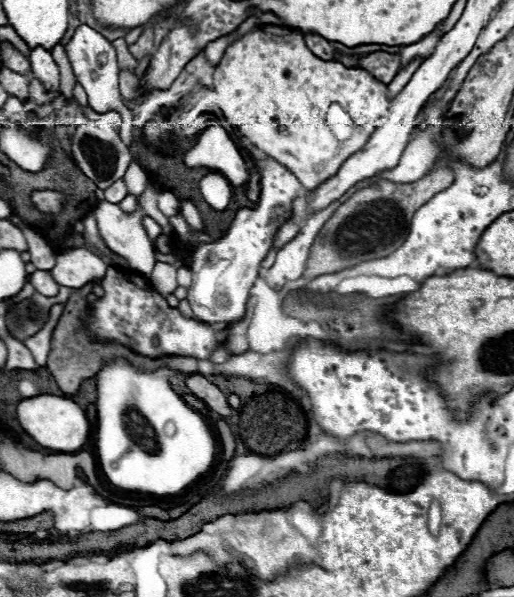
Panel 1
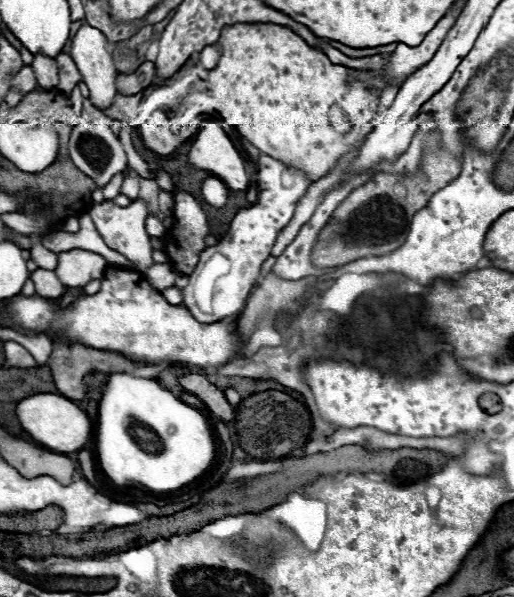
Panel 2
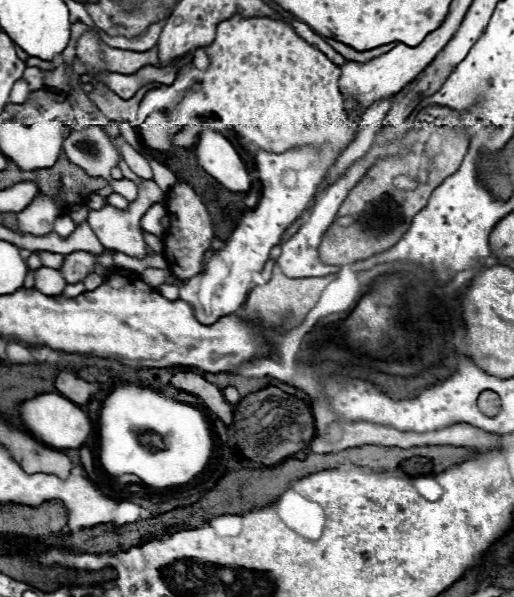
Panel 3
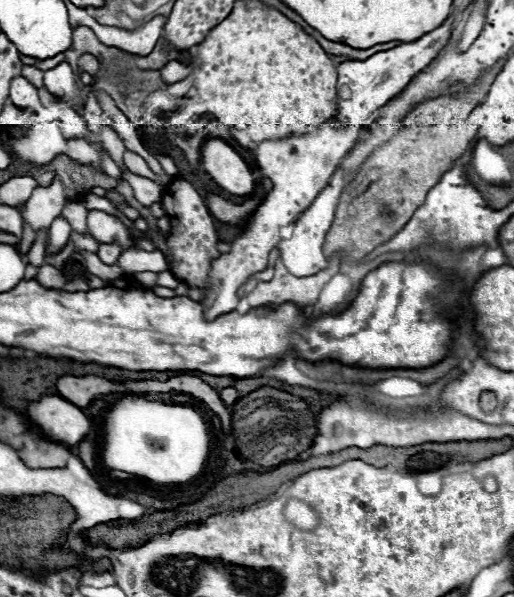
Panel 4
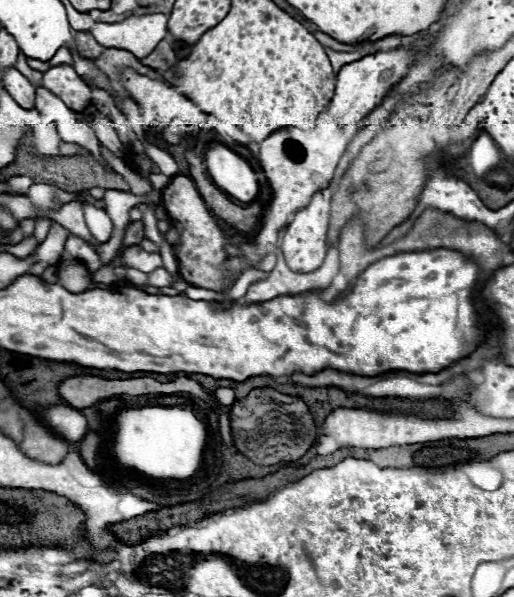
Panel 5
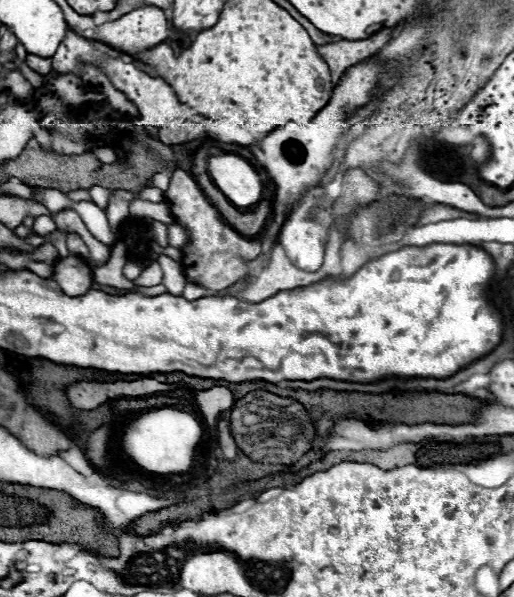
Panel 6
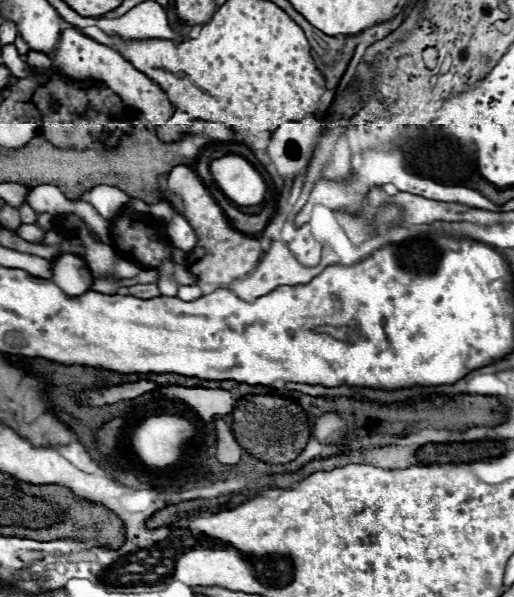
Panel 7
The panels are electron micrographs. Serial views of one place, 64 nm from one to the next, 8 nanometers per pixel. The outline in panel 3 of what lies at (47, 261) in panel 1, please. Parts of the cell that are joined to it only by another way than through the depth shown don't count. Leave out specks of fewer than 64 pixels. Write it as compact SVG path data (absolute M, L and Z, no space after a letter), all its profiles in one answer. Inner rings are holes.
M42 252L40 258L42 258L42 266L54 268L54 270L60 270L62 268L62 262L64 262L64 256L62 254L52 254L52 252Z

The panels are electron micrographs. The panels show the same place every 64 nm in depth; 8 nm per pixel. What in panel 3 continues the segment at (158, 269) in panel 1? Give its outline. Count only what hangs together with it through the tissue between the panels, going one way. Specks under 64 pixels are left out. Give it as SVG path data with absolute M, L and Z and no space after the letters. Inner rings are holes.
M150 268L150 270L146 270L146 272L140 274L140 278L142 278L146 284L154 286L154 288L158 288L160 284L164 284L166 276L170 276L170 270L154 270L154 268Z

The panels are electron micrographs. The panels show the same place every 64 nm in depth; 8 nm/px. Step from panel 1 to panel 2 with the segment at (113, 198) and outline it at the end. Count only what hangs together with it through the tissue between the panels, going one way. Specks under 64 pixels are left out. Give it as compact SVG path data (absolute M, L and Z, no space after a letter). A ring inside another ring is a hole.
M116 174L114 180L110 180L110 184L106 184L106 186L102 188L102 194L104 194L106 200L112 200L114 196L120 194L120 184L122 184L122 180L124 180L124 174Z

